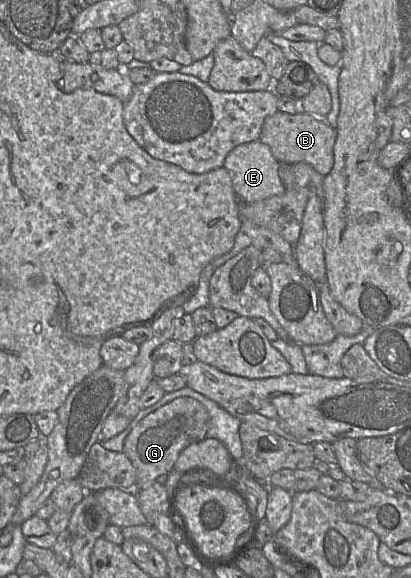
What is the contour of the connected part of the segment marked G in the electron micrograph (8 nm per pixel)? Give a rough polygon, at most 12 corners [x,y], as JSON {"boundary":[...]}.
{"boundary":[[188,396],[143,418],[123,450],[137,494],[206,438],[209,413]]}

